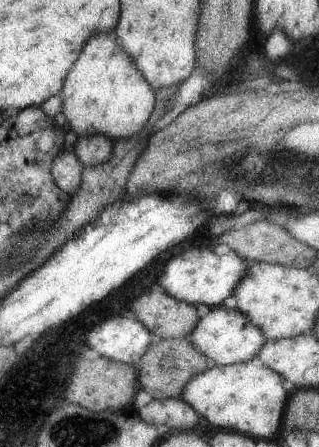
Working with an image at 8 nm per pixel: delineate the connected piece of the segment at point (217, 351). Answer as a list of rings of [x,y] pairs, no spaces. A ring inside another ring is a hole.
[[[229,304],[212,307],[206,316],[200,318],[189,339],[192,346],[214,365],[250,362],[254,356],[258,356],[267,342],[262,330],[254,322],[250,322],[248,316],[230,308]]]

